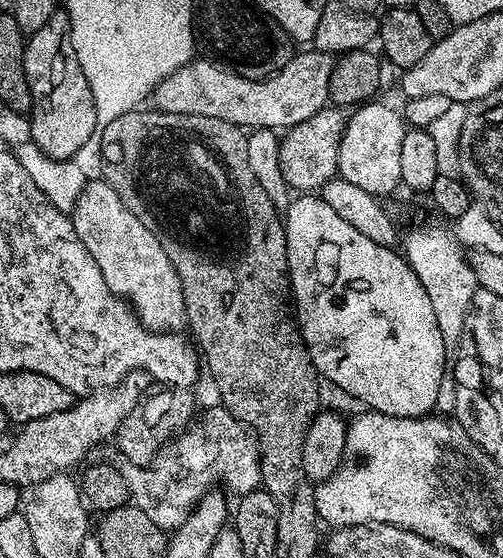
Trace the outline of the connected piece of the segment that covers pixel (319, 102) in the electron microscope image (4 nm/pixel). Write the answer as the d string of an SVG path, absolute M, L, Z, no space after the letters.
M296 52L291 61L281 67L281 71L264 77L262 81L242 77L234 69L228 69L222 61L193 59L155 86L154 108L160 113L209 115L251 131L286 131L317 115L317 111L324 109L329 101L329 79L333 75L336 58L329 53L310 52Z

